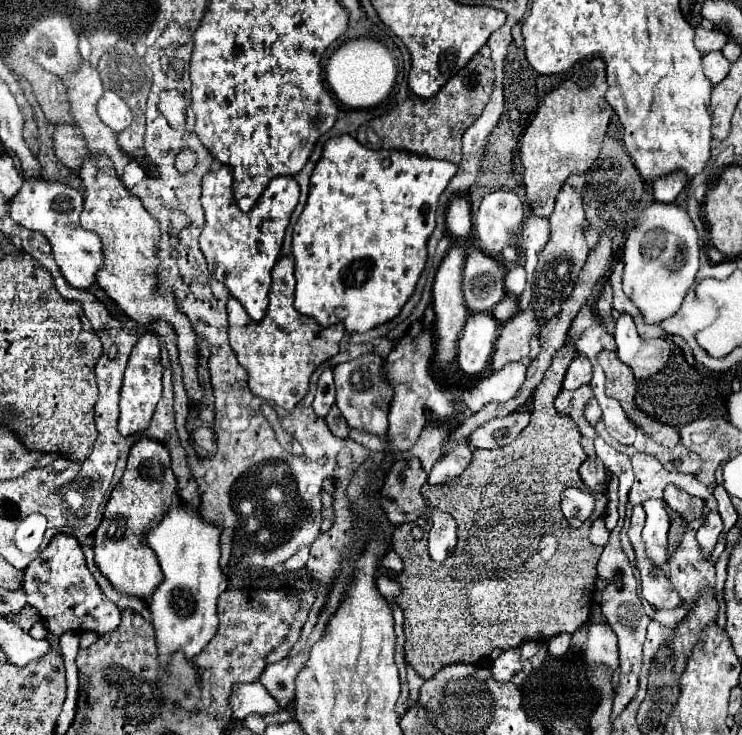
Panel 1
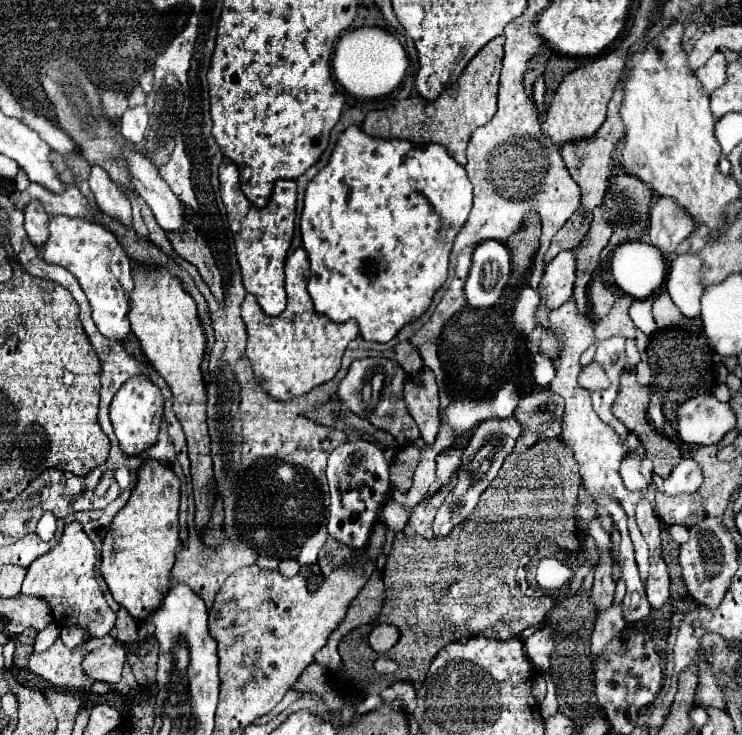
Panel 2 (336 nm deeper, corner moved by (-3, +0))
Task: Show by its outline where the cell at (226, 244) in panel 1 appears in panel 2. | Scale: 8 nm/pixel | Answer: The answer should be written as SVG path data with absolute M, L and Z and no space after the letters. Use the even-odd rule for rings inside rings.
M230 161L220 165L220 195L226 207L228 223L234 235L236 257L242 271L242 283L248 293L252 293L270 317L276 317L284 311L286 293L284 293L284 259L290 249L294 235L294 211L296 211L296 181L280 179L274 185L274 193L266 207L256 209L248 203L240 189L238 167Z

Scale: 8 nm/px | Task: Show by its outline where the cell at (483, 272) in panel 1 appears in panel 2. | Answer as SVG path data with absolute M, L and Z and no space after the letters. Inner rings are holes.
M484 241L474 249L470 275L464 291L470 307L492 307L504 293L510 279L512 263L508 249L498 241Z

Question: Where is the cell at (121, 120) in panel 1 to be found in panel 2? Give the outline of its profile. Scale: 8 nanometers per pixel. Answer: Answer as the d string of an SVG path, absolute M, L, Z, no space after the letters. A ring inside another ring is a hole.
M144 105L128 107L126 113L120 117L120 133L132 143L142 141L146 127L148 127L148 111Z

